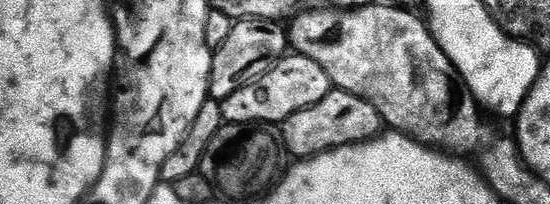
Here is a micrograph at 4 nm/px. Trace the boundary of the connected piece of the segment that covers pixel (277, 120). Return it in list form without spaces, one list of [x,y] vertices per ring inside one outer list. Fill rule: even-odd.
[[[299,54],[286,55],[267,74],[260,76],[255,82],[235,90],[235,94],[220,101],[221,118],[229,126],[265,126],[261,124],[284,124],[291,114],[299,114],[299,110],[307,110],[307,106],[315,106],[315,102],[323,102],[331,91],[331,85],[325,72],[313,60]]]

